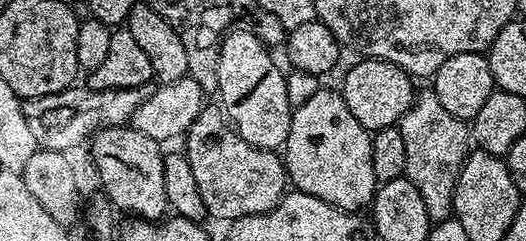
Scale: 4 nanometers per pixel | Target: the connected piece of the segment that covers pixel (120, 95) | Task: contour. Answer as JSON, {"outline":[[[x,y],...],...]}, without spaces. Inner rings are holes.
{"outline":[[[72,84],[67,89],[49,96],[33,96],[22,99],[27,127],[36,147],[41,150],[62,150],[71,152],[74,146],[88,141],[96,132],[110,126],[126,126],[133,112],[145,104],[151,95],[150,85],[117,90],[93,90],[86,85]]]}

